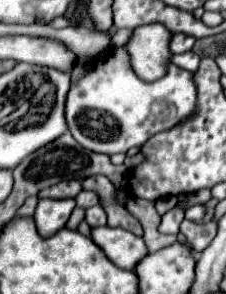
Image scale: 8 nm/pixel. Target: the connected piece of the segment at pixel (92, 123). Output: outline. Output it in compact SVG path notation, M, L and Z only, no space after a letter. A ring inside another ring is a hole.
M109 47L107 55L103 55L89 73L85 73L79 81L71 83L71 89L67 93L67 101L65 101L65 119L67 119L67 127L71 131L71 135L75 137L75 141L79 141L85 149L95 151L95 153L105 153L105 155L113 155L113 153L125 153L131 147L141 147L149 137L161 133L161 131L169 131L173 127L177 127L181 121L185 123L191 115L197 113L197 85L193 81L193 73L179 69L177 65L169 63L167 73L157 79L157 81L143 81L135 75L135 71L131 69L131 61L129 55L123 47Z

